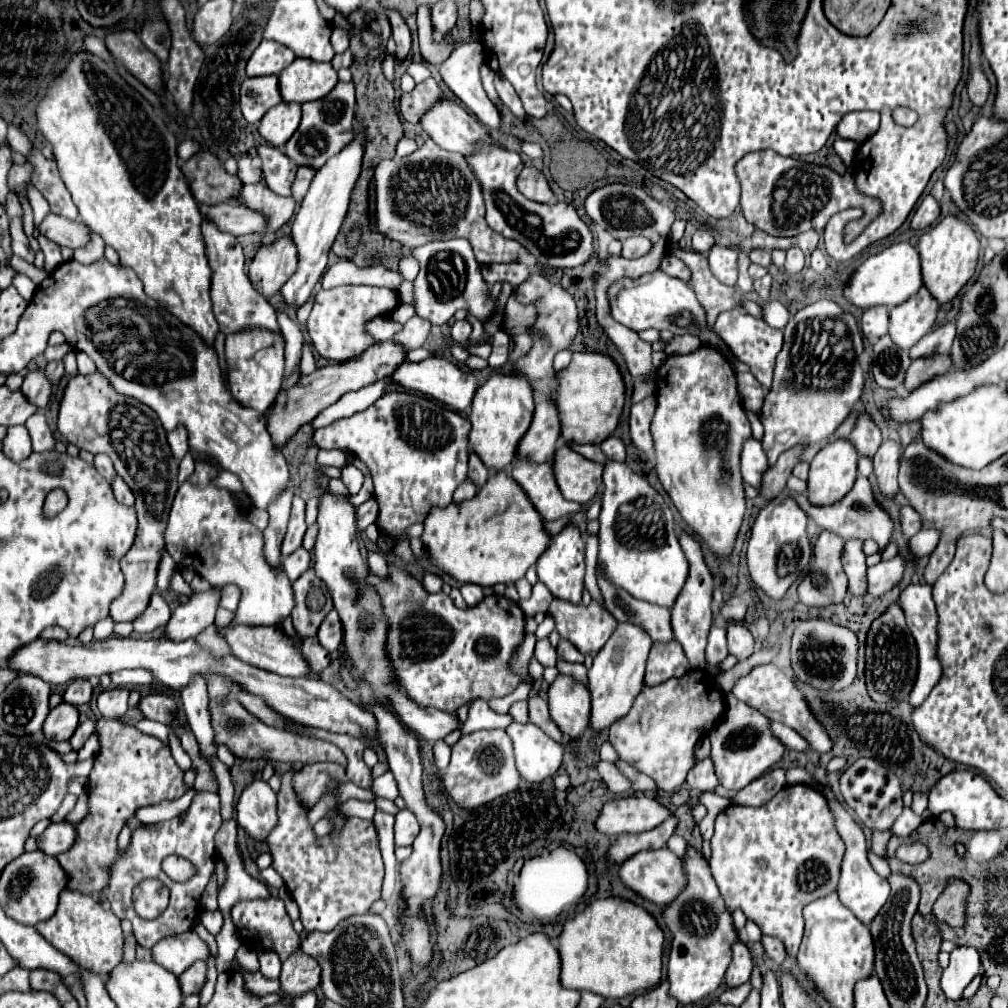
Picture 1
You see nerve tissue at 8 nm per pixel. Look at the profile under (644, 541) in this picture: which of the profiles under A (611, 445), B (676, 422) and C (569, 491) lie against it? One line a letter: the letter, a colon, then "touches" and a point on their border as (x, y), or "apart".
A: touches (609, 458)
B: touches (671, 506)
C: touches (593, 461)

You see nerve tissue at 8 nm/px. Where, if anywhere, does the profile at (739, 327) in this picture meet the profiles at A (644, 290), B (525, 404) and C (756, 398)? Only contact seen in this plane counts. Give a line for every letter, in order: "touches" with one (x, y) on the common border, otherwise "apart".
A: touches (720, 336)
B: apart
C: touches (758, 381)

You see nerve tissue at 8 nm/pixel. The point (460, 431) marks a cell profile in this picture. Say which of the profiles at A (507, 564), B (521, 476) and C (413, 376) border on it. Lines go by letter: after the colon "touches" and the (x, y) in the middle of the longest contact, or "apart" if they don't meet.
A: touches (435, 506)
B: apart
C: touches (435, 399)

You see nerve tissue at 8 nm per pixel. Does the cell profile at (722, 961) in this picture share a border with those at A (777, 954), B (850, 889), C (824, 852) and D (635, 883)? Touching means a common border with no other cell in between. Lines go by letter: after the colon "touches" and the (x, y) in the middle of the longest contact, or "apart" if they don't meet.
A: apart
B: apart
C: touches (718, 887)
D: touches (683, 886)

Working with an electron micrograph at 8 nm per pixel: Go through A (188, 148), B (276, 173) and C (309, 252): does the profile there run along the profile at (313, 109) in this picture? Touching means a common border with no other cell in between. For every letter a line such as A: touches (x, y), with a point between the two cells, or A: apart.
A: apart
B: touches (289, 158)
C: touches (337, 152)

